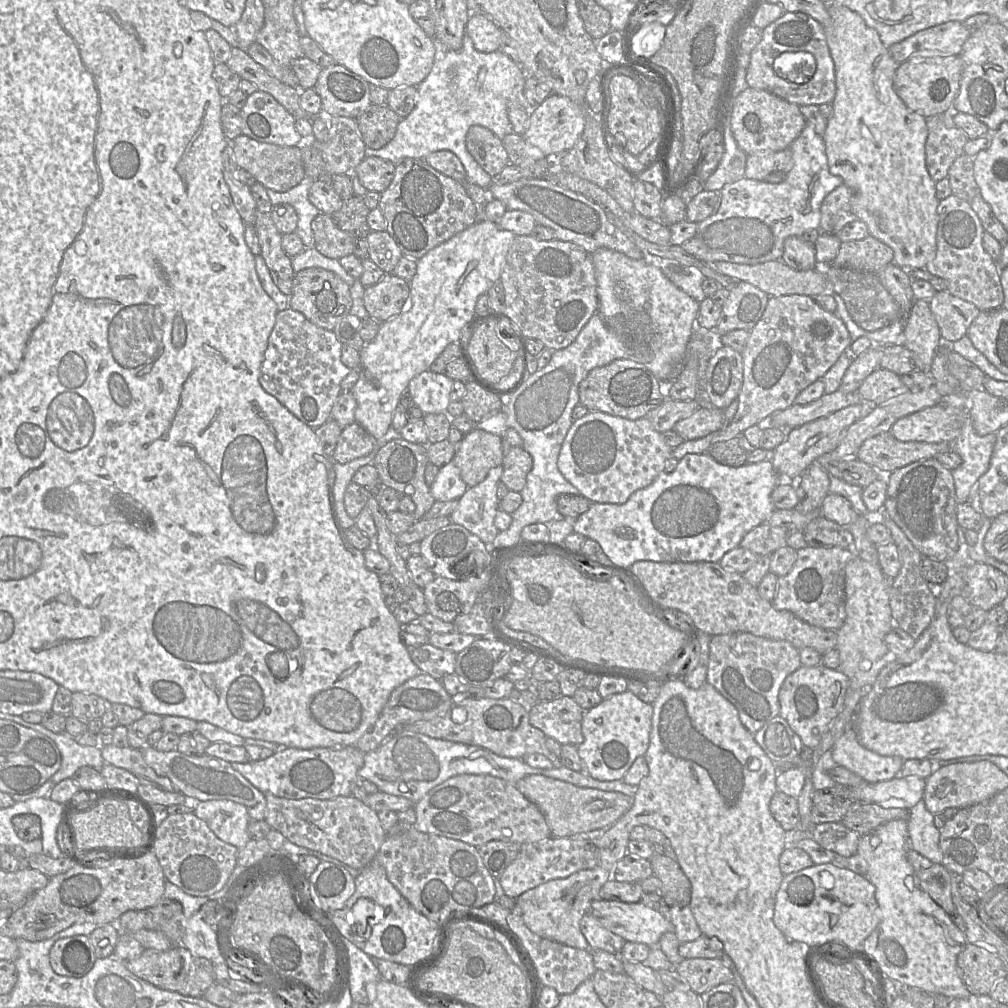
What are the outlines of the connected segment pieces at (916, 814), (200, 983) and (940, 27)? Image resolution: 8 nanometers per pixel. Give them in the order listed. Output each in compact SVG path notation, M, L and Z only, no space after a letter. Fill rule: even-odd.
M923 799L909 809L908 832L909 848L911 847L933 864L942 864L940 830L935 827L934 815L927 810Z
M173 946L165 951L144 949L139 957L121 961L139 978L160 989L174 991L185 996L202 997L204 992L215 983L213 963L206 958L194 956L183 946Z
M949 21L921 30L893 44L888 51L897 64L912 56L959 55L971 32L962 22Z

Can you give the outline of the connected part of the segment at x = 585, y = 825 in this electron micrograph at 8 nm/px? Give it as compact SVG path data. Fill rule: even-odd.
M531 774L523 777L516 783L516 787L542 812L553 837L574 837L610 827L633 804L633 798L620 792L583 788L540 774Z

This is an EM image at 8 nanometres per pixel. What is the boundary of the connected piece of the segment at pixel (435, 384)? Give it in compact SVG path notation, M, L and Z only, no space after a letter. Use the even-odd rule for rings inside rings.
M426 370L412 378L408 391L424 414L446 412L453 381L444 373Z

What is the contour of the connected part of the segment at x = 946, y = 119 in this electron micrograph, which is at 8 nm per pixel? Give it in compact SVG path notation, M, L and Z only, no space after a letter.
M952 112L926 117L926 124L926 166L932 179L938 182L948 177L950 166L964 153L969 138L952 122Z

